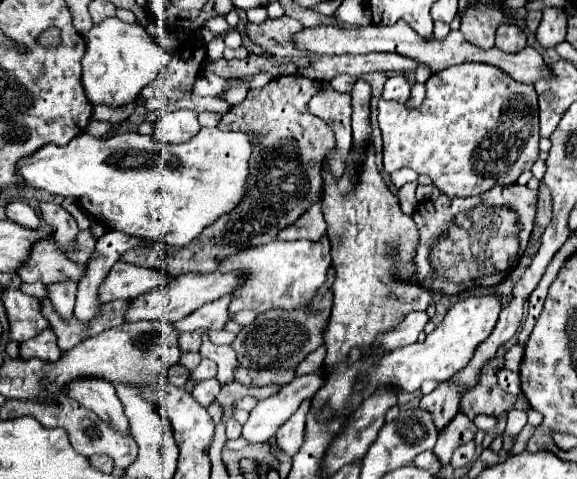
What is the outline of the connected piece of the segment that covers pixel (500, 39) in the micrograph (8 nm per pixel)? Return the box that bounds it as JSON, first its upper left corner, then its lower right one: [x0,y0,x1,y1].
[496,24,526,52]

